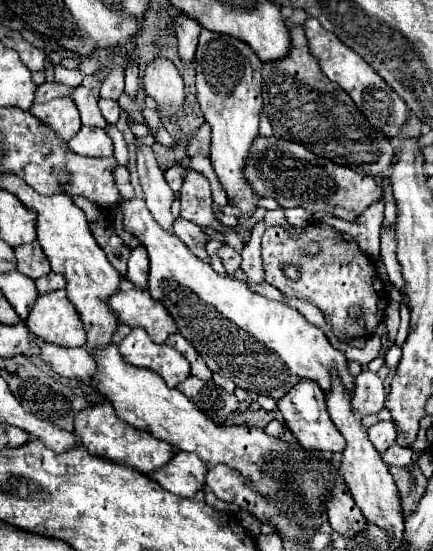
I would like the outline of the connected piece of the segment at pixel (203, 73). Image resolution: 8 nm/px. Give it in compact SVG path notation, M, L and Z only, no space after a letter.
M202 30L198 50L194 56L196 66L196 88L198 102L206 122L212 126L212 166L222 182L228 198L234 198L234 204L244 212L238 222L248 234L250 228L244 226L244 220L250 218L250 212L256 210L258 196L252 192L250 184L244 180L244 160L252 146L252 140L258 136L258 118L262 110L262 62L256 52L242 40L232 36L220 36L210 30Z

